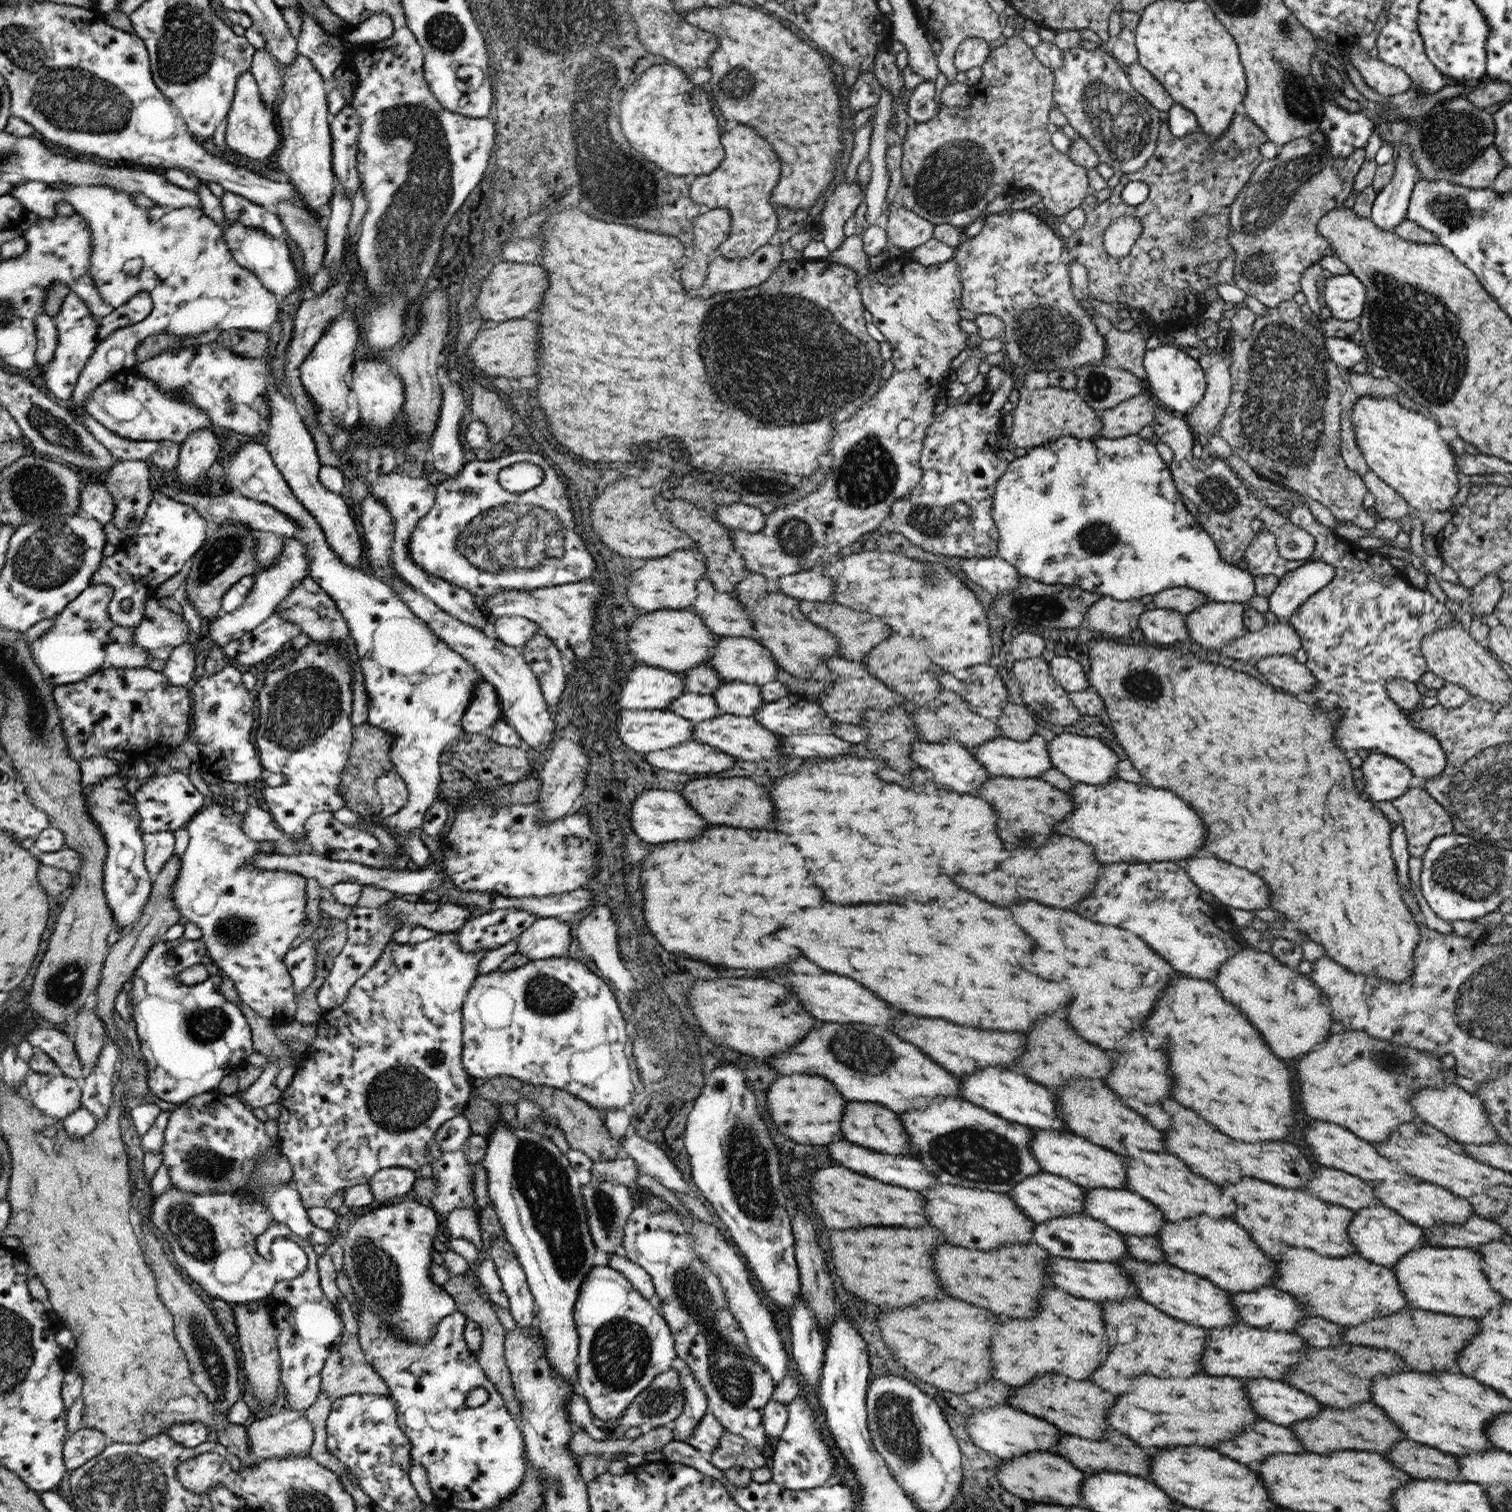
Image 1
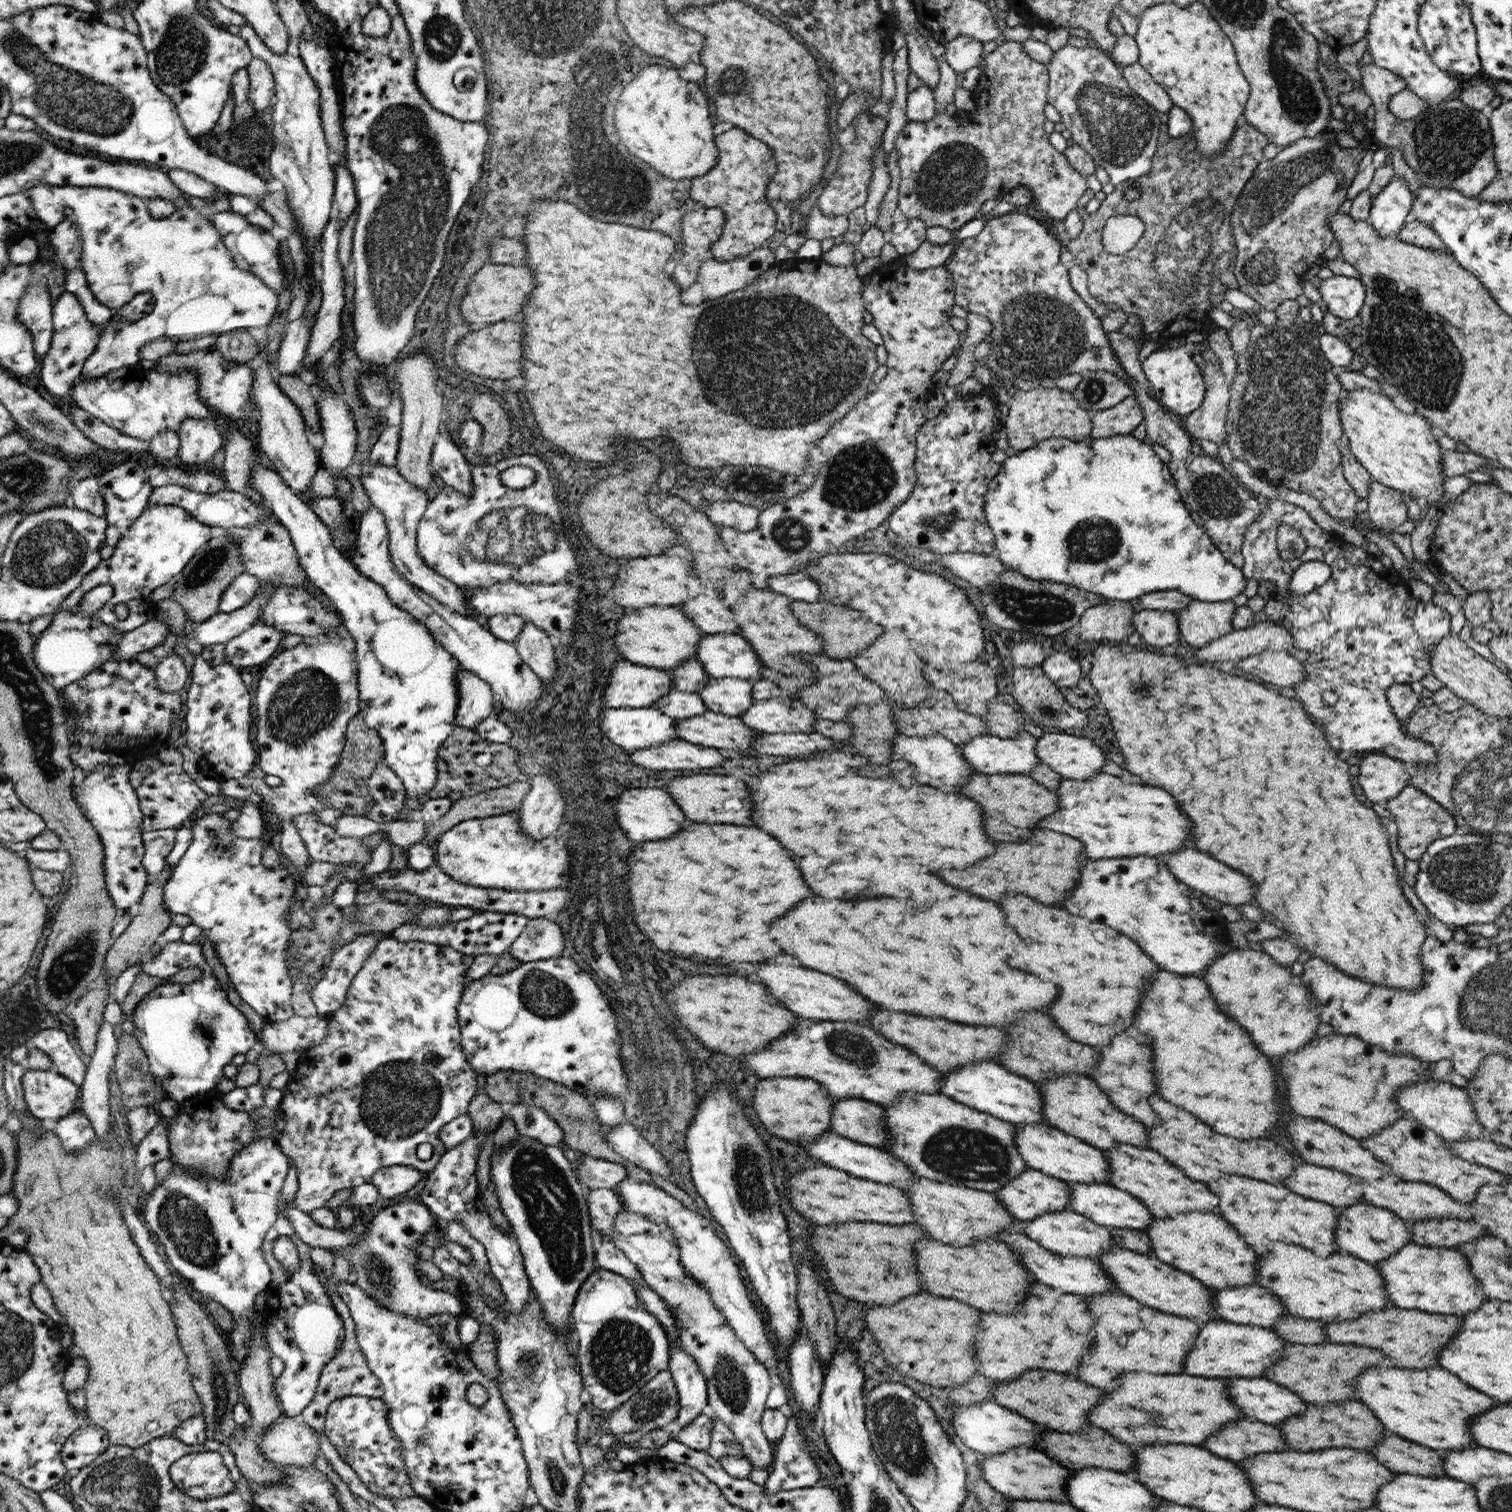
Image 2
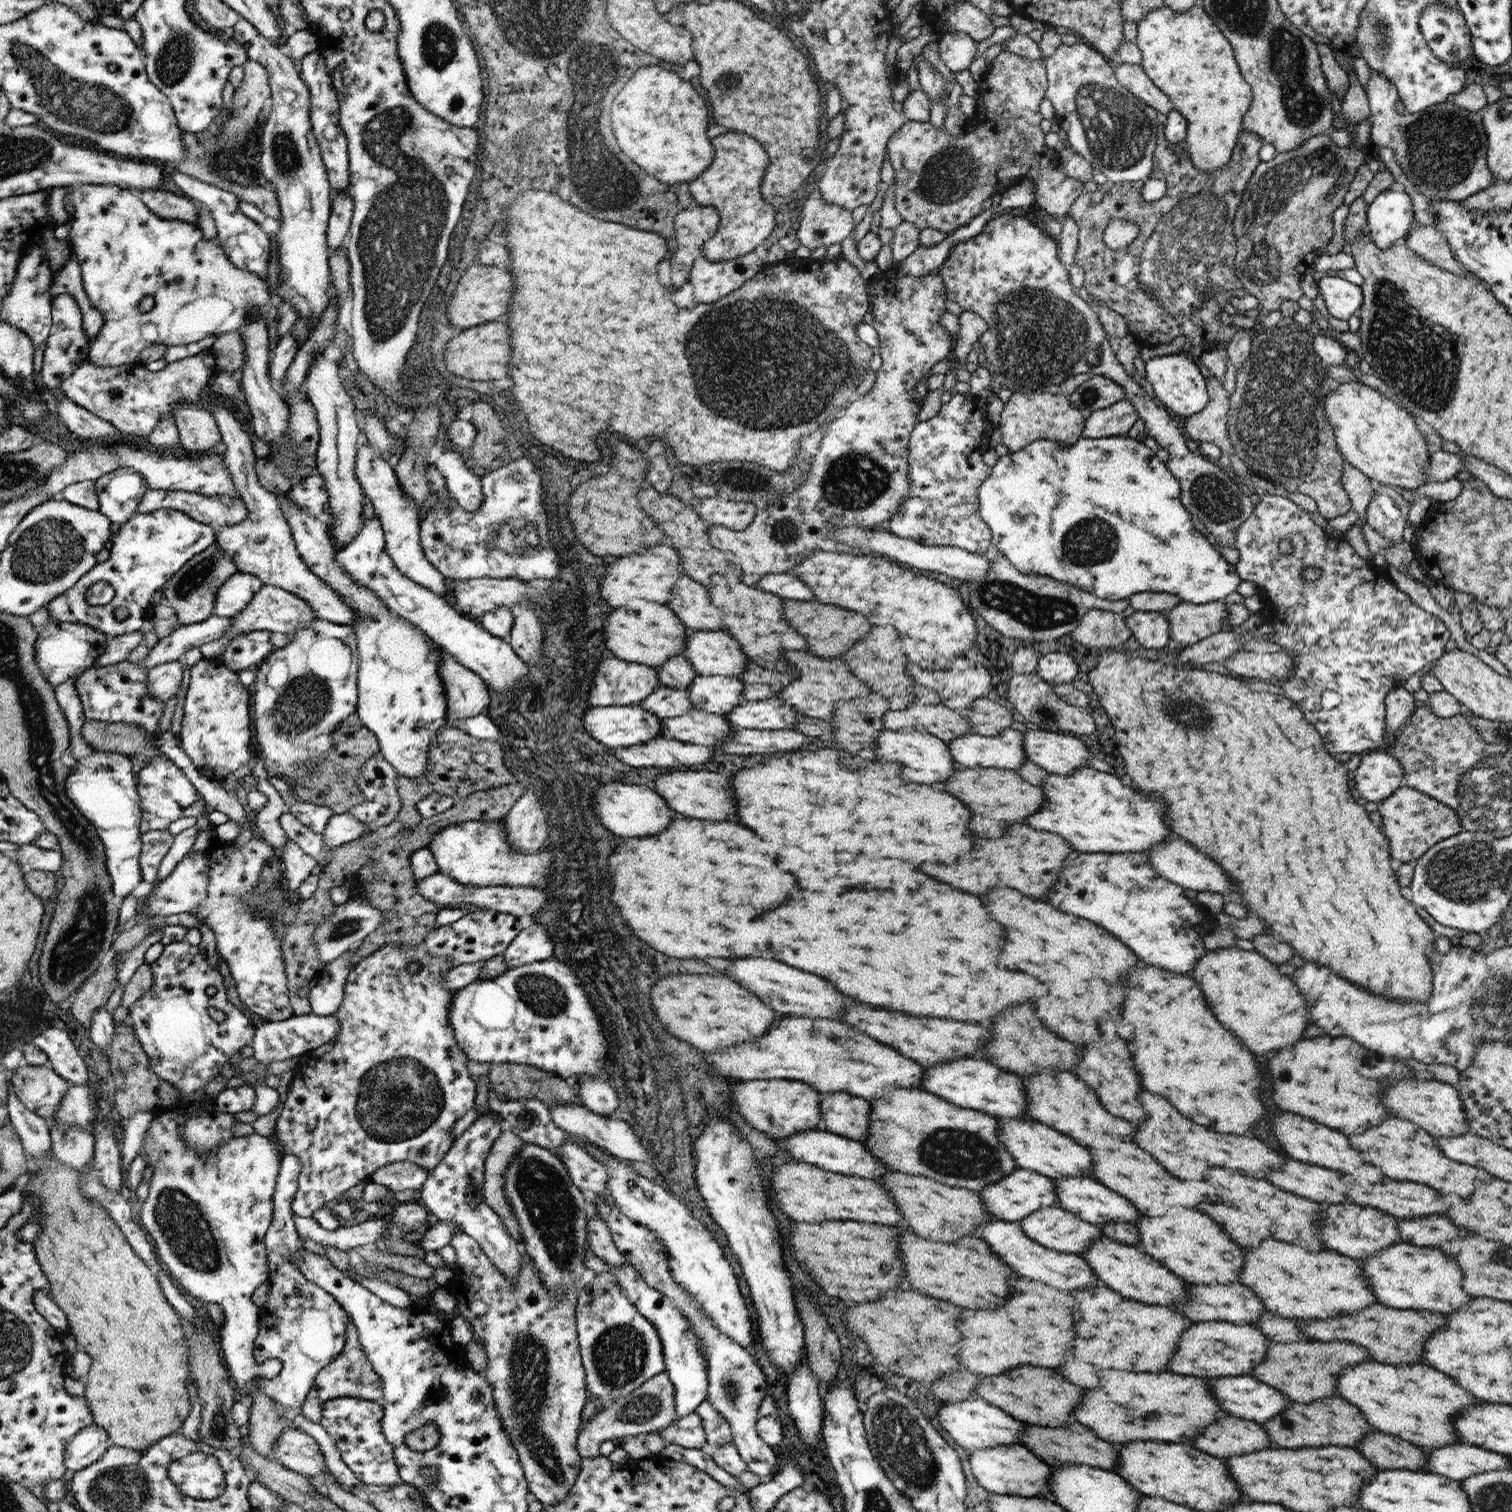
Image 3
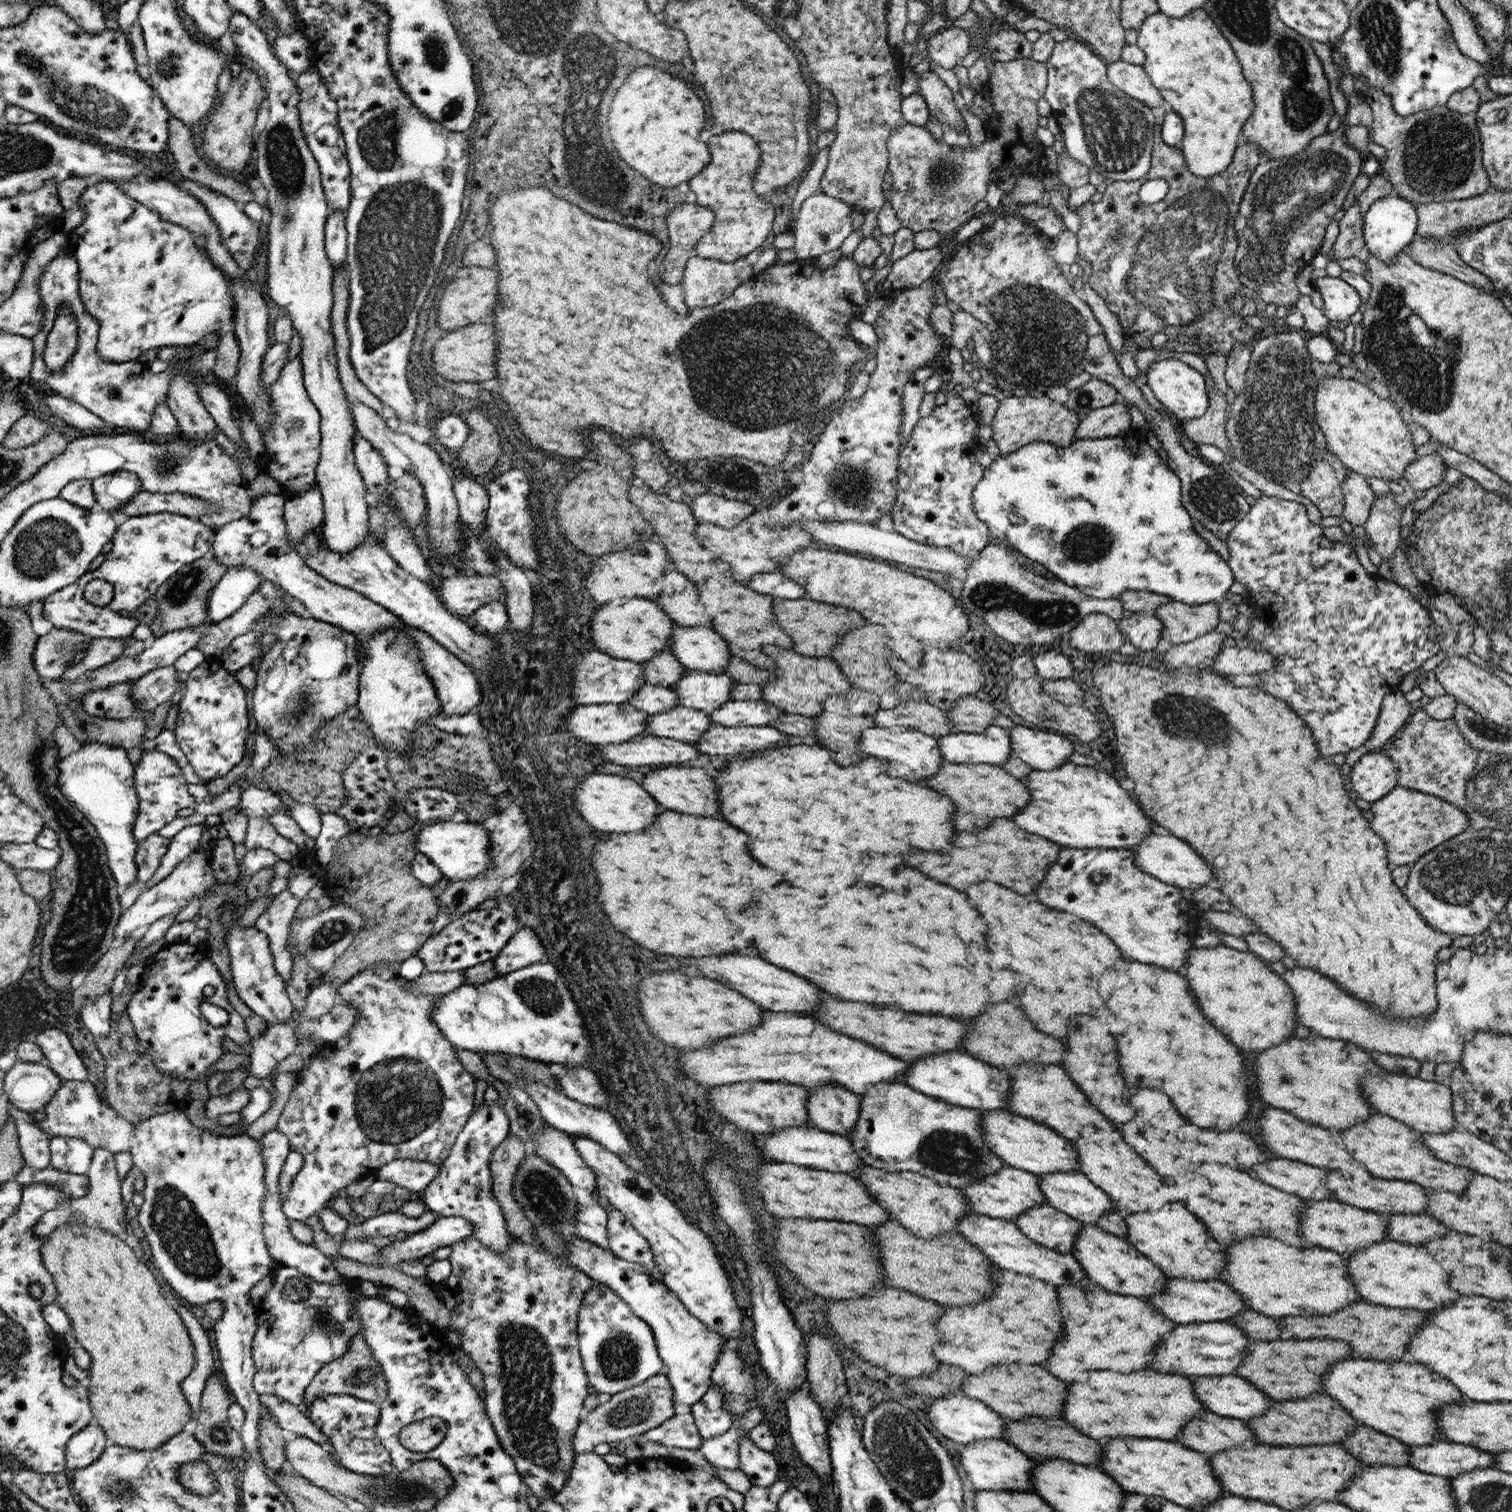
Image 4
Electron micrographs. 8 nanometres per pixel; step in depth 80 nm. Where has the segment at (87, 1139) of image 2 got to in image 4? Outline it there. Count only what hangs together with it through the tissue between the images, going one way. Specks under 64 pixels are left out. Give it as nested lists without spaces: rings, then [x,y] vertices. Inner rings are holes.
[[[52,1138],[50,1166],[65,1173],[85,1174],[91,1165],[93,1149],[82,1138]]]

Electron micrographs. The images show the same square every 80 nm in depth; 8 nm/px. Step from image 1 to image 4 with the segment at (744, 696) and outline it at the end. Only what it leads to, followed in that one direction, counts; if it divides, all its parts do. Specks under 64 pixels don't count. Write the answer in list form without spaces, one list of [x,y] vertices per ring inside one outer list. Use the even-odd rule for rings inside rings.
[[[685,669],[683,678],[671,687],[678,693],[680,705],[704,713],[712,713],[721,704],[732,701],[735,682],[726,673],[710,674],[700,670]]]

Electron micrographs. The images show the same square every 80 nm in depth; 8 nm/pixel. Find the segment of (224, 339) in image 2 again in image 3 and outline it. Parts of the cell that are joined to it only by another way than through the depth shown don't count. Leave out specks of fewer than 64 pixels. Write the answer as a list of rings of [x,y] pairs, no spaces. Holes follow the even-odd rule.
[[[240,331],[226,332],[215,337],[212,351],[218,371],[240,372],[245,363],[245,342]]]

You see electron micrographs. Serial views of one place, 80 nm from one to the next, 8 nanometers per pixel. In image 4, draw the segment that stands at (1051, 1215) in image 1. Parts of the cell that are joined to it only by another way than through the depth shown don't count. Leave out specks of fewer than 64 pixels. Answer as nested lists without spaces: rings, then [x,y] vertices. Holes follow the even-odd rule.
[[[1007,1165],[996,1174],[985,1176],[965,1186],[964,1189],[960,1189],[960,1192],[964,1194],[962,1198],[969,1204],[972,1213],[1014,1221],[1021,1212],[1039,1204],[1046,1204],[1044,1202],[1046,1198],[1040,1192],[1040,1181],[1039,1175]]]

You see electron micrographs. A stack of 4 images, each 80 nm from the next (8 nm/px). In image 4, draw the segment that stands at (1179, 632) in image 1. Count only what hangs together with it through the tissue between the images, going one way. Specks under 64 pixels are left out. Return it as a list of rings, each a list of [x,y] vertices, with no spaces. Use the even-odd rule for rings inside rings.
[[[1138,612],[1132,614],[1130,618],[1122,618],[1119,621],[1119,629],[1125,634],[1126,640],[1133,646],[1138,648],[1139,651],[1154,651],[1161,639],[1163,631],[1162,621],[1156,618],[1154,613]]]

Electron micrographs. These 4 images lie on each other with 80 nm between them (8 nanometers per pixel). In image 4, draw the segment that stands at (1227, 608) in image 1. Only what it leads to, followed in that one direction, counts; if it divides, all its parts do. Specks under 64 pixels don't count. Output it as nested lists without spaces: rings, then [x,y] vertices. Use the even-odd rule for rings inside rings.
[[[1169,601],[1162,607],[1158,606],[1154,614],[1163,624],[1161,638],[1174,645],[1195,640],[1220,624],[1216,602],[1186,605]]]

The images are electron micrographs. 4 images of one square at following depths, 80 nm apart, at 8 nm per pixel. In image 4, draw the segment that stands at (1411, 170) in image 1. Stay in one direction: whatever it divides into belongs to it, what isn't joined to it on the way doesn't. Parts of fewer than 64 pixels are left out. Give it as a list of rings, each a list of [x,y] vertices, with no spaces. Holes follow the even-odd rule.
[[[1396,192],[1383,196],[1372,203],[1372,206],[1363,214],[1363,238],[1365,242],[1365,252],[1376,255],[1387,265],[1393,263],[1404,248],[1412,244],[1417,237],[1417,212],[1414,204],[1402,198]]]

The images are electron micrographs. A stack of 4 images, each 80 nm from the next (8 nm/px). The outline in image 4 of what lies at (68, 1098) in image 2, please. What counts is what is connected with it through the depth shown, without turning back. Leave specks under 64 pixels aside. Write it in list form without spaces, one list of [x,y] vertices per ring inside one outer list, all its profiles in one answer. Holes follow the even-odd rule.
[[[18,1062],[4,1076],[11,1105],[30,1114],[44,1111],[61,1087],[62,1080],[45,1063]]]

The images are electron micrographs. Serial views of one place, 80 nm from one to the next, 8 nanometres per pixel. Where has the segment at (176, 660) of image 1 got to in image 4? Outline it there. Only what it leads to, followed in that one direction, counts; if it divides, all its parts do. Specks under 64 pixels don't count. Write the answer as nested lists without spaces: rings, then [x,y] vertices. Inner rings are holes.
[[[174,665],[161,666],[144,674],[132,687],[132,698],[139,711],[154,711],[169,700],[178,684],[178,671]]]

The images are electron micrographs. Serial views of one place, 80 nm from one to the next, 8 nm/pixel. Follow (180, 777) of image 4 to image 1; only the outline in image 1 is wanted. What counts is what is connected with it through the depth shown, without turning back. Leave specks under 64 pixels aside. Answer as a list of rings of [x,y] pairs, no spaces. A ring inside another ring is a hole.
[[[174,769],[174,773],[168,775],[155,775],[133,795],[136,808],[139,809],[140,824],[139,829],[143,834],[160,832],[161,830],[180,830],[184,829],[186,822],[191,822],[190,818],[205,806],[204,796],[192,786],[188,776],[182,771]]]

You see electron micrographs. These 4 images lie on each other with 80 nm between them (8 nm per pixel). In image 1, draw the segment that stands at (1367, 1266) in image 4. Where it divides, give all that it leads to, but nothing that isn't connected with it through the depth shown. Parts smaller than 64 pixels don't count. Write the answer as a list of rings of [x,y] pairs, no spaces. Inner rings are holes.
[[[1428,1245],[1406,1254],[1394,1272],[1404,1294],[1416,1308],[1466,1318],[1482,1318],[1488,1310],[1504,1304],[1504,1296],[1490,1288],[1484,1266],[1487,1266],[1484,1257],[1476,1250]]]

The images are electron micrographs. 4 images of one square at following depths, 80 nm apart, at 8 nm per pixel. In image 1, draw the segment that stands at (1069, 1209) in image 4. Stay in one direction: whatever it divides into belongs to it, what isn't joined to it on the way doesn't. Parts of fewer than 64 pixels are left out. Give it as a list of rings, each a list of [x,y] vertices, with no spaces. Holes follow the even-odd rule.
[[[1086,1188],[1084,1200],[1084,1215],[1107,1224],[1110,1228],[1123,1234],[1136,1236],[1156,1236],[1167,1223],[1162,1212],[1155,1208],[1143,1196],[1130,1192],[1128,1189],[1118,1188]]]

